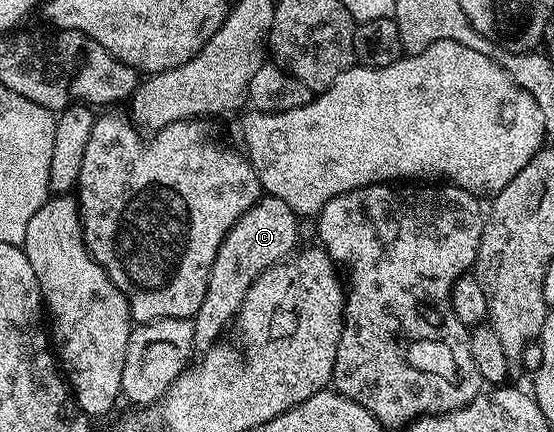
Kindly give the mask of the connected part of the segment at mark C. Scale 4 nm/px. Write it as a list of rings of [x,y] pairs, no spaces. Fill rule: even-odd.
[[[260,196],[259,201],[241,219],[237,219],[221,247],[217,259],[213,259],[213,271],[209,271],[209,287],[205,287],[205,299],[194,315],[195,343],[210,347],[220,340],[226,325],[230,326],[239,315],[239,308],[249,287],[272,265],[286,261],[296,252],[299,241],[300,218],[281,199]]]

